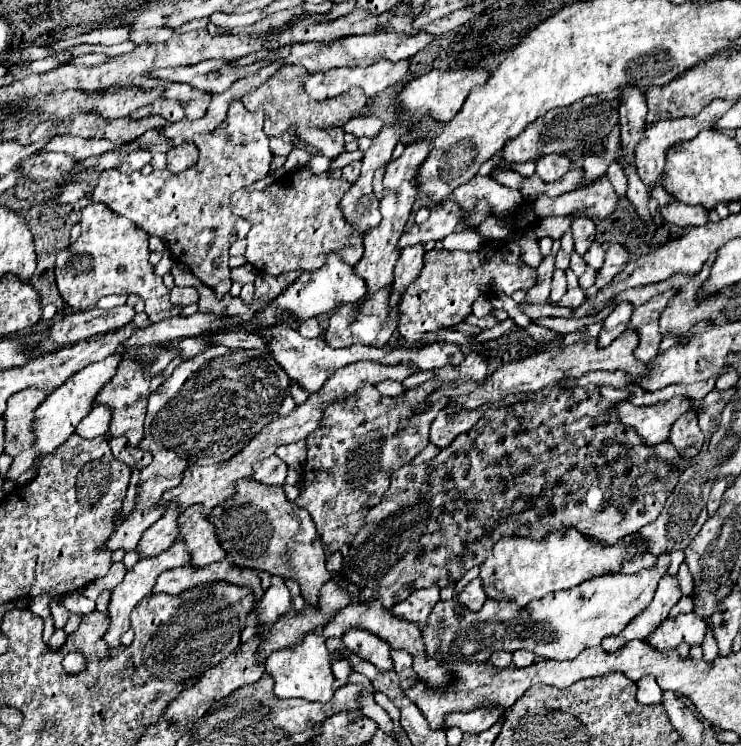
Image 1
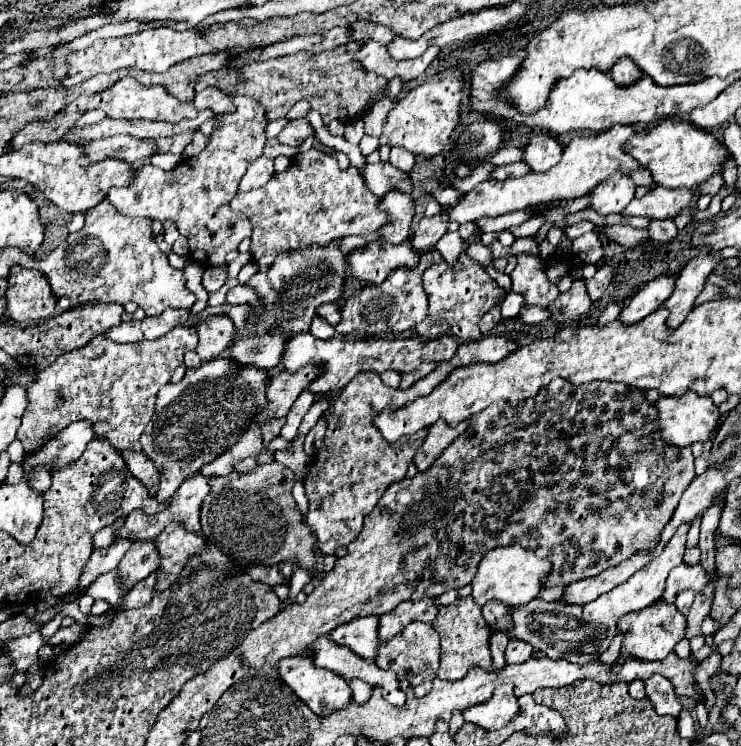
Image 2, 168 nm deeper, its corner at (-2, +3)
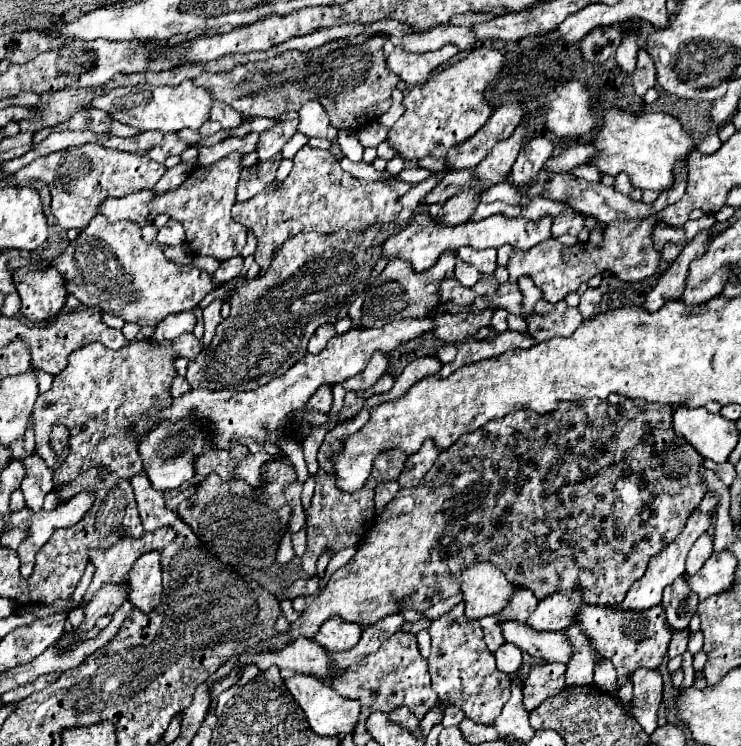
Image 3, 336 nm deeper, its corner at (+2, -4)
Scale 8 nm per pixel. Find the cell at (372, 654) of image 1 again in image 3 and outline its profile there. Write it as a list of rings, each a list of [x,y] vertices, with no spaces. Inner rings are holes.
[[[334,616],[322,624],[314,640],[330,652],[346,652],[358,644],[360,636],[362,636],[360,624],[352,624]]]

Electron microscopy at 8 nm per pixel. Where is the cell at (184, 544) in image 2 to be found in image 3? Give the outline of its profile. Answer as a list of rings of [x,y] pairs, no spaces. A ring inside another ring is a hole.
[[[150,550],[144,552],[132,572],[128,572],[126,582],[130,584],[128,600],[140,608],[142,612],[150,612],[160,604],[162,596],[162,566],[160,566],[160,552]]]

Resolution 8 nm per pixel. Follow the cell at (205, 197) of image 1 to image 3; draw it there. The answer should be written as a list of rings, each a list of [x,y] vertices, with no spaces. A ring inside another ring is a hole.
[[[232,152],[226,158],[210,164],[210,166],[196,166],[192,174],[176,188],[162,194],[142,194],[142,196],[128,196],[128,198],[108,198],[100,204],[100,214],[108,216],[108,220],[130,220],[138,226],[152,224],[158,214],[168,214],[172,220],[180,222],[186,232],[186,246],[192,254],[198,256],[212,256],[216,260],[228,260],[240,256],[242,246],[246,244],[246,228],[236,224],[230,216],[230,208],[236,202],[236,184],[240,176],[240,152]]]

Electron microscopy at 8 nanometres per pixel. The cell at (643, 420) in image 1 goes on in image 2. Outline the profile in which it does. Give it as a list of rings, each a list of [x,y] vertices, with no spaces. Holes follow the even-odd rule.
[[[688,391],[684,397],[662,397],[660,401],[656,401],[656,409],[660,411],[660,435],[664,437],[664,441],[676,447],[686,447],[696,441],[708,441],[718,429],[720,411],[712,403],[712,399],[704,395]]]

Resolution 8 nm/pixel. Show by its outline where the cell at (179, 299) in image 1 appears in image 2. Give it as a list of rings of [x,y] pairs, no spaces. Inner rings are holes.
[[[222,265],[220,269],[206,267],[204,277],[202,277],[202,285],[204,285],[204,289],[208,293],[214,293],[214,291],[218,291],[226,283],[226,277],[228,277],[228,267],[226,265]]]

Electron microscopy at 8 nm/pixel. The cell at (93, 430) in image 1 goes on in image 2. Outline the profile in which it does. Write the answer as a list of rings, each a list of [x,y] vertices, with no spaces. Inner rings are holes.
[[[88,421],[72,423],[68,429],[64,429],[64,433],[58,433],[56,437],[46,441],[38,451],[24,455],[22,469],[26,477],[38,465],[44,465],[48,471],[54,471],[64,465],[70,465],[72,461],[78,461],[90,439],[92,439],[92,425]]]

